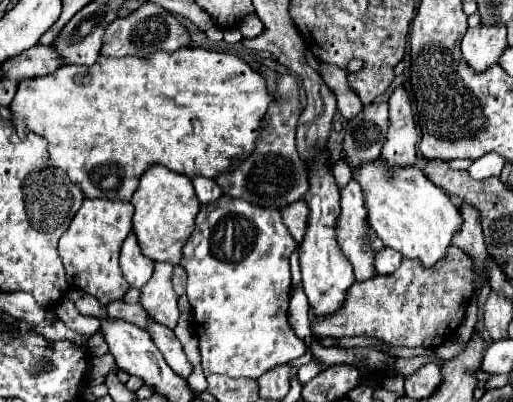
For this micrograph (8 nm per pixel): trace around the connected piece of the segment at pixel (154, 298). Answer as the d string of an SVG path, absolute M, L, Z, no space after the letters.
M156 263L154 275L150 281L140 289L140 305L148 313L150 319L156 323L174 329L178 323L178 305L176 293L172 289L172 265L170 263Z

